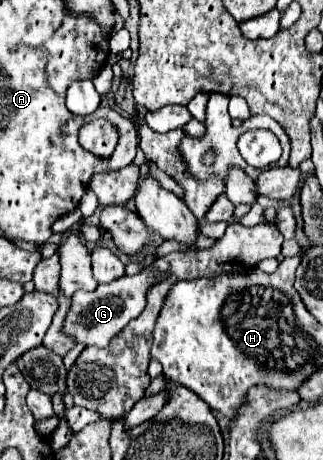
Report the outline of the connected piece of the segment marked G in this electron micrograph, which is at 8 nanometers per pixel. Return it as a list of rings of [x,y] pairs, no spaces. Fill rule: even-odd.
[[[142,269],[132,277],[122,277],[118,281],[106,283],[106,285],[98,285],[96,291],[86,293],[86,291],[76,291],[72,297],[72,307],[70,313],[66,317],[66,325],[64,331],[74,337],[78,343],[84,345],[96,345],[96,347],[106,347],[110,345],[112,337],[116,333],[120,333],[120,329],[132,321],[134,317],[138,317],[144,311],[146,305],[146,293],[152,287],[152,283],[158,283],[160,279],[164,279],[166,275],[160,275],[156,271],[150,269]]]

